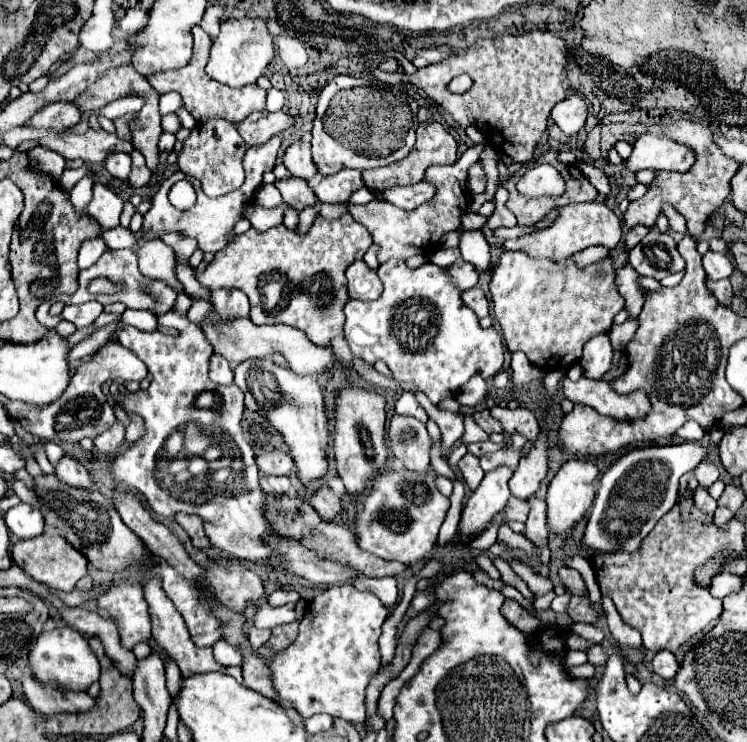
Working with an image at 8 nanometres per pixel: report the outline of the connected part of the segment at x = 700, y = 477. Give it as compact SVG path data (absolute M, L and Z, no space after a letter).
M705 459L705 461L693 471L693 475L695 475L695 479L699 481L699 485L711 487L711 485L719 479L719 469L717 469L709 459Z

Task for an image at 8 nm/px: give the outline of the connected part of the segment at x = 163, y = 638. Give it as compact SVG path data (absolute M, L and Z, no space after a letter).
M149 581L149 585L145 585L145 599L149 603L149 615L151 615L151 623L153 623L153 639L177 663L183 677L191 677L191 675L197 675L197 673L219 671L230 675L238 683L243 683L243 675L242 672L239 672L239 667L223 667L223 665L219 665L215 661L215 657L213 657L212 647L195 647L182 616L177 613L173 603L165 597L159 581Z

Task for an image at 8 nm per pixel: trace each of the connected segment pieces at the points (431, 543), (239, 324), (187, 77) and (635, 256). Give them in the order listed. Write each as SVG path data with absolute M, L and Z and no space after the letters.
M405 471L383 473L375 479L363 511L357 515L357 543L361 549L383 557L387 561L399 561L415 565L421 559L431 559L431 551L437 543L439 527L449 509L449 499L437 493L433 477Z
M241 319L241 321L233 321L233 325L225 325L223 321L219 321L217 325L205 325L201 323L201 329L207 337L207 341L213 345L215 353L223 355L229 363L239 365L241 361L247 359L255 359L255 357L269 357L273 353L281 353L287 359L287 365L293 373L297 375L313 375L313 373L325 373L325 369L331 369L337 359L331 351L331 347L319 347L313 345L305 333L301 333L299 329L287 327L287 325L253 325L251 319Z
M193 27L193 57L191 61L183 67L183 69L175 69L175 71L165 71L165 73L157 73L153 77L147 77L147 81L153 85L153 89L157 93L167 93L167 91L177 91L183 97L183 105L185 109L199 121L205 123L209 119L215 117L223 117L231 123L239 123L243 121L249 113L253 111L263 111L265 109L265 89L261 89L259 85L245 85L243 89L229 89L213 79L207 77L205 73L205 65L209 59L209 45L213 43L211 37L201 29L201 27Z
M655 227L631 249L629 263L639 275L653 277L657 281L685 269L685 261L679 255L673 237L659 233Z

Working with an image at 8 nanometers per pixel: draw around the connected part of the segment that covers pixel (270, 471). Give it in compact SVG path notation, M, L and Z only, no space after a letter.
M269 451L261 457L257 457L257 465L261 475L265 477L277 477L277 475L291 475L293 473L293 459L285 451Z

